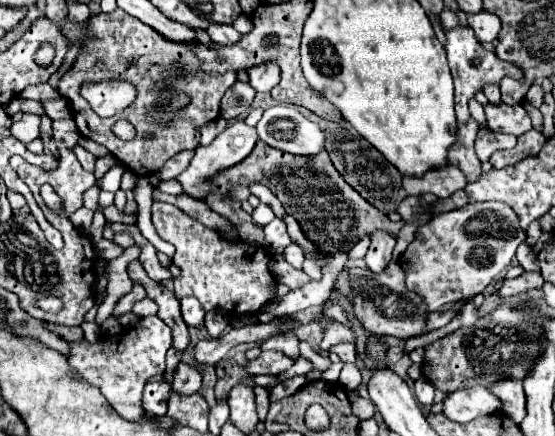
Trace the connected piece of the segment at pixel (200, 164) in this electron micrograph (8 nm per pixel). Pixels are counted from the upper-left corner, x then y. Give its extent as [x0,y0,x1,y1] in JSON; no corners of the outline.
[176,122,258,202]

